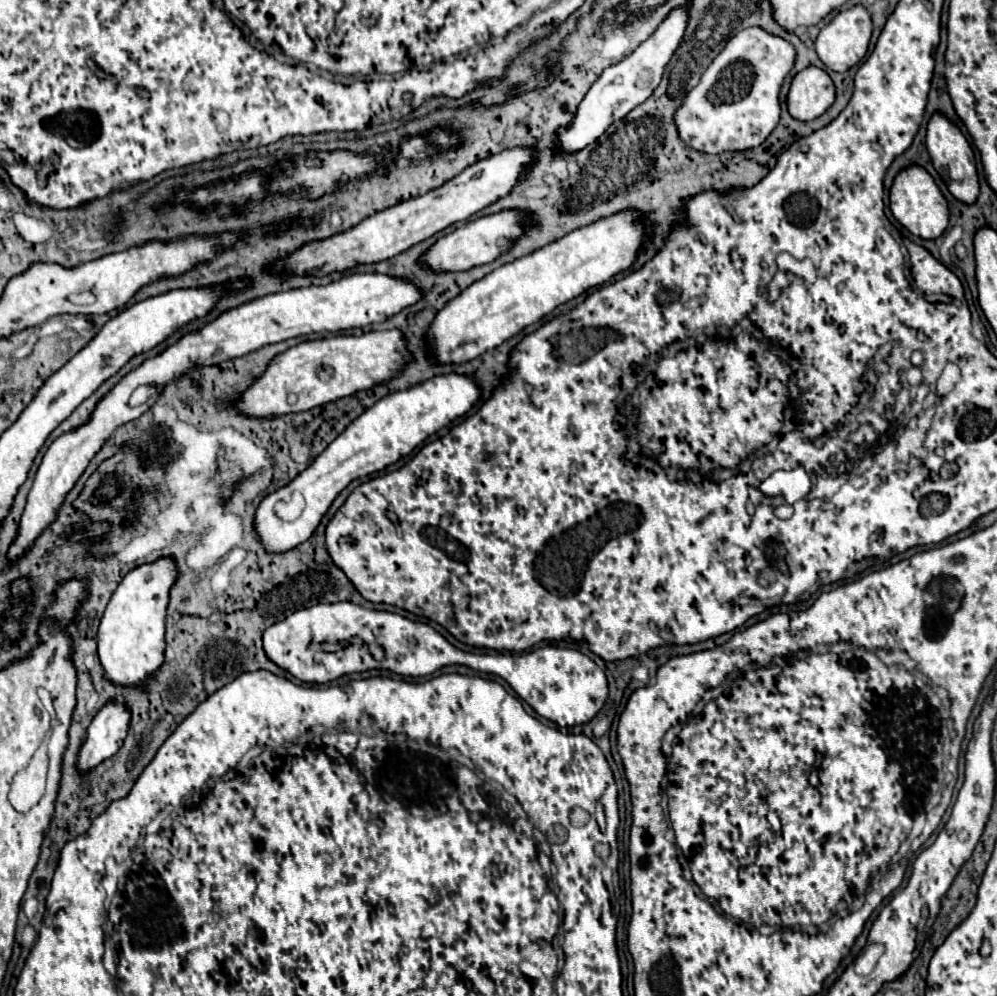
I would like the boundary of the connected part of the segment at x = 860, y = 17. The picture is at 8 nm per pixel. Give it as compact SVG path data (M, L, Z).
M855 4L849 10L841 10L837 12L837 16L819 32L817 40L815 40L815 50L817 56L821 58L821 62L835 70L835 72L847 72L849 68L853 68L855 64L859 64L863 60L863 56L867 54L867 46L871 40L871 32L873 32L873 22L871 22L871 14L863 4Z

